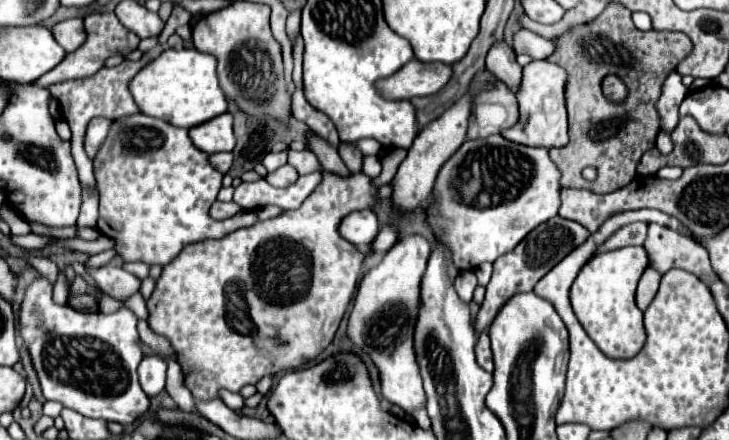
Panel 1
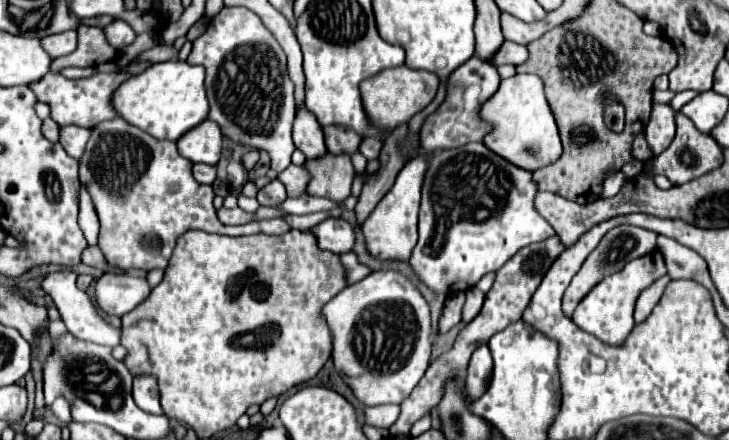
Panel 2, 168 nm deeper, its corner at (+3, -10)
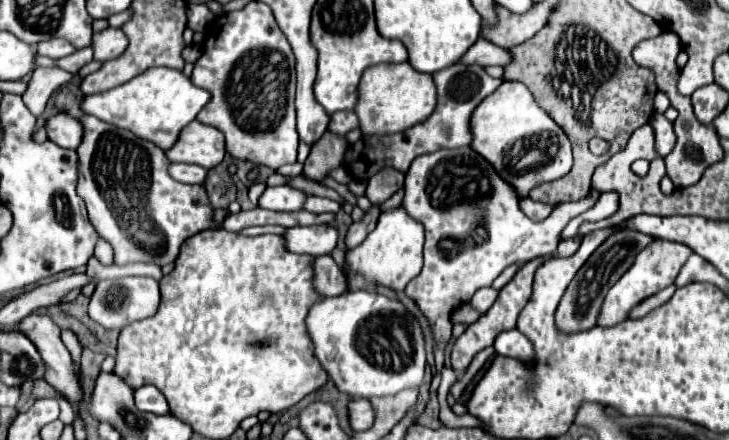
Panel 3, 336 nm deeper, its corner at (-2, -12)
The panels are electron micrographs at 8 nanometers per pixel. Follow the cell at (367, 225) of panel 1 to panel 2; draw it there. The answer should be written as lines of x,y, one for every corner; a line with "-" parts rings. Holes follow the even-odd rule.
325,218
317,226
313,226
311,232
317,238
321,250
329,250
335,254
349,252
355,242
353,226
347,224
343,218

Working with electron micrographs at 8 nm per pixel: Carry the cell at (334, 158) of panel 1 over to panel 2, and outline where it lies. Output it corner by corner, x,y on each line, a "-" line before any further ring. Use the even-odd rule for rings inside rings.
301,104
301,110
297,110
295,116
293,142
307,158
319,158
327,152
323,142
323,128
317,122
315,114
305,108
305,104

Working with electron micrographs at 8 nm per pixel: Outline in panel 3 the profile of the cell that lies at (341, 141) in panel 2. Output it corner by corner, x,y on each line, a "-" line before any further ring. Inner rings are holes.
336,112
330,118
330,126
328,126
328,130
338,136
346,136
354,128
358,128
358,118
354,112

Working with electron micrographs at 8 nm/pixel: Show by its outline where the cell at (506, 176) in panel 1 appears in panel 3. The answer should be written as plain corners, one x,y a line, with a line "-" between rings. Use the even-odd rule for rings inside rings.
470,146
418,156
406,172
404,190
402,206
410,216
422,222
426,230
422,272
408,282
404,292
416,300
434,326
436,370
440,370
444,362
442,344
450,340
450,314
458,306
470,302
478,288
490,286
510,264
524,264
532,258
554,254
566,224
574,216
592,208
600,196
600,192
592,190
586,200
564,202
546,220
534,222
520,210
516,188
-
454,242
462,246
456,254

